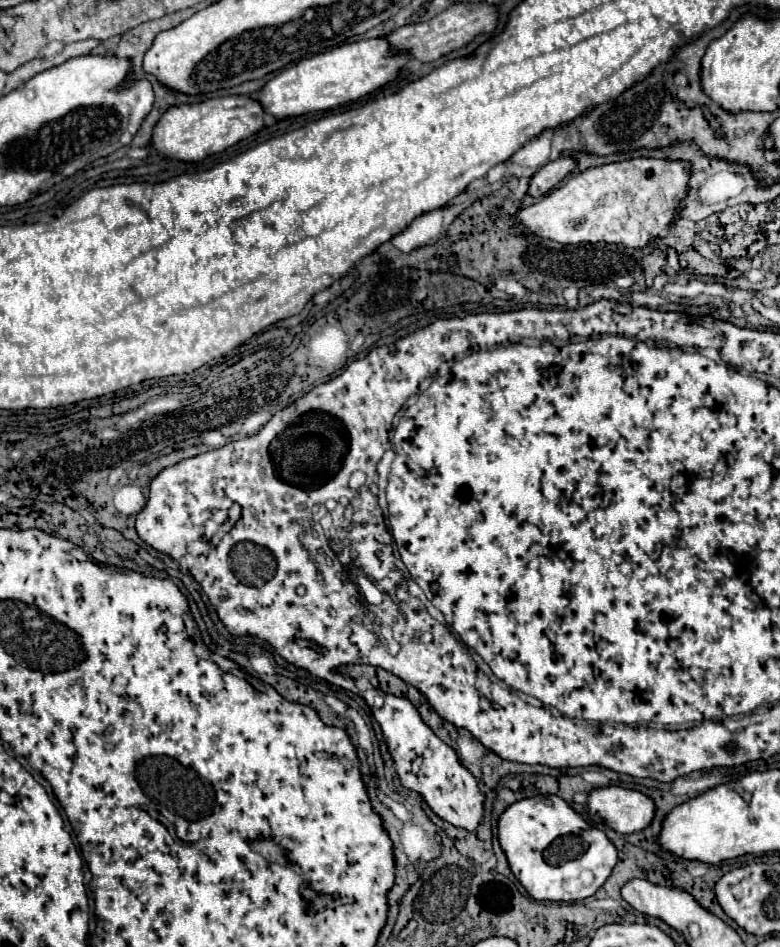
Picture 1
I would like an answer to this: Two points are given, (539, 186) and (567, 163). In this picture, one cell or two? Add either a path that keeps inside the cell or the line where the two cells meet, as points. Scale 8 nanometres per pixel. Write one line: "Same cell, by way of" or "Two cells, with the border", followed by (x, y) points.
Same cell, by way of (551, 174)

